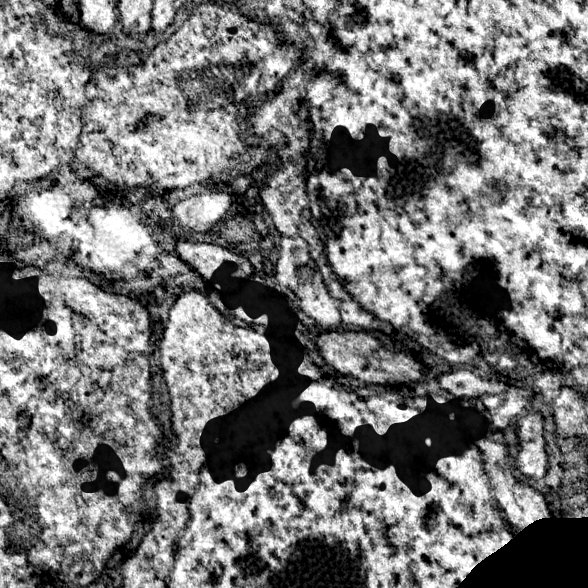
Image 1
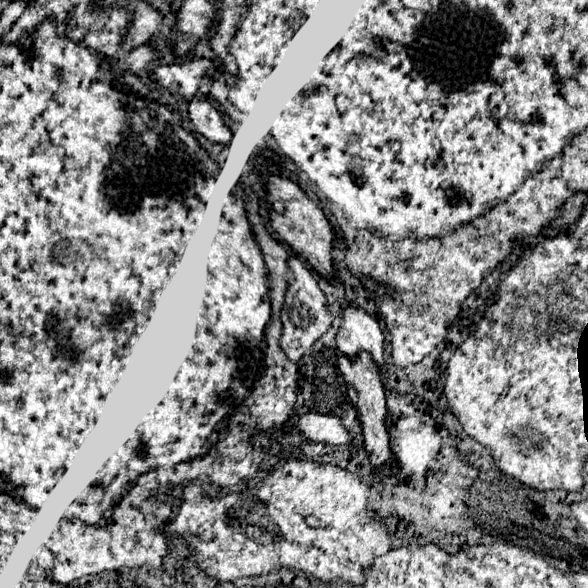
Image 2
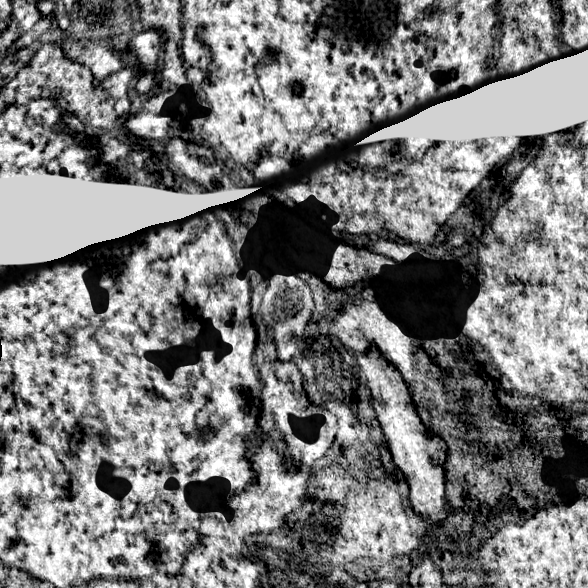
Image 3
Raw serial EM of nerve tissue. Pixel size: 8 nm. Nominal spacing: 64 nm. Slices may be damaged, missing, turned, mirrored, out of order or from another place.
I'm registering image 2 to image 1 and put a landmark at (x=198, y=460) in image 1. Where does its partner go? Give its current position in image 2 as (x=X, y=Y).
(x=482, y=224)

